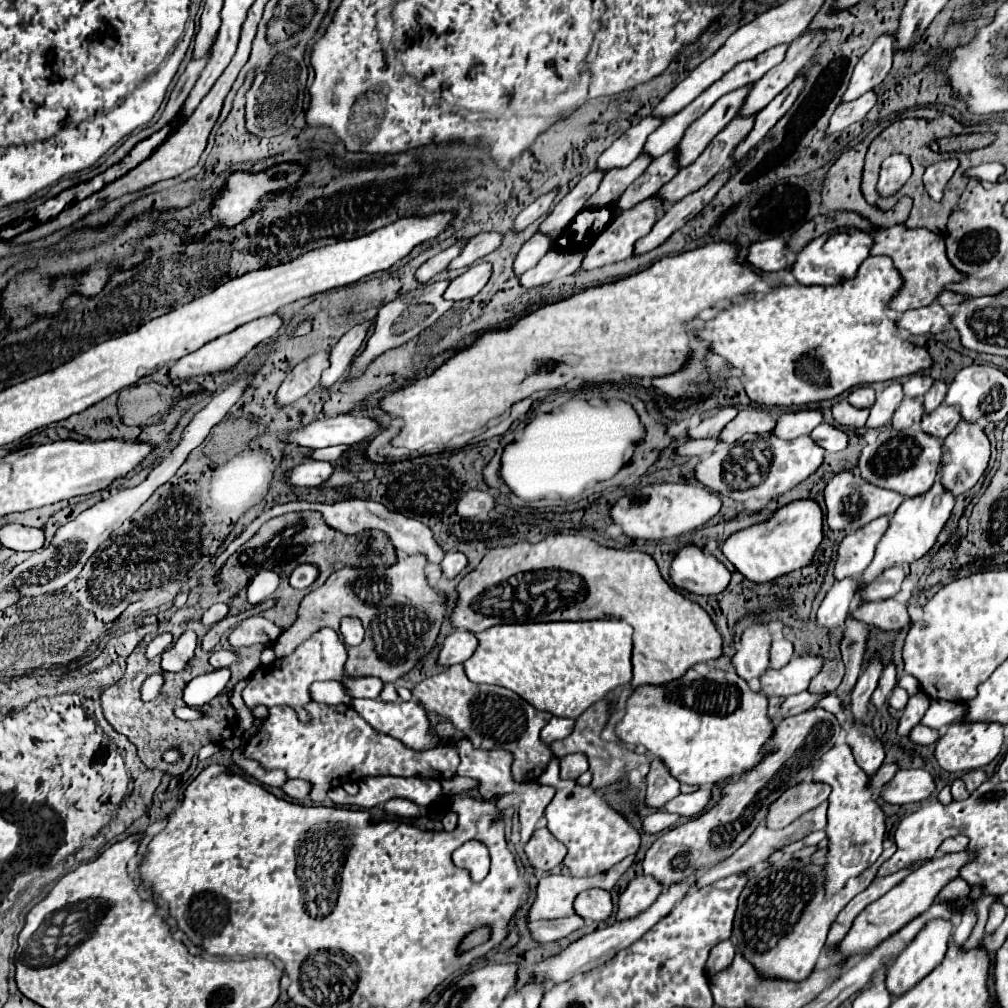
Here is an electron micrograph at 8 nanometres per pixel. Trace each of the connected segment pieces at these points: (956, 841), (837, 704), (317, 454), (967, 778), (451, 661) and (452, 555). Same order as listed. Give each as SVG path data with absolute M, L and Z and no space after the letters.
M957 835L957 837L951 837L951 839L945 839L939 847L939 853L957 853L957 851L963 851L963 847L967 847L969 839L965 835Z
M831 693L819 703L816 703L813 708L815 707L821 707L830 713L836 714L842 710L842 702L834 693Z
M343 445L325 447L325 449L315 449L315 451L311 453L311 457L313 457L313 459L323 459L323 461L331 461L331 463L335 463L347 449L349 449L349 447L343 447Z
M975 769L975 771L967 771L963 777L961 777L963 781L965 781L965 785L967 785L967 791L969 793L973 793L985 779L987 779L987 775L985 775L985 771L983 769Z
M457 629L445 639L445 645L439 653L439 665L451 667L457 663L465 663L475 653L475 647L477 647L475 633Z
M449 551L441 561L441 569L449 579L455 579L465 569L465 565L467 565L467 557L459 551Z

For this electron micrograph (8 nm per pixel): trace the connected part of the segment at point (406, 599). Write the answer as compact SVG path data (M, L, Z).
M403 555L387 569L343 567L335 571L319 589L303 597L297 621L275 641L275 655L279 659L291 655L289 651L321 627L331 627L339 633L339 621L343 615L359 617L365 627L365 639L349 651L345 671L351 677L373 675L383 683L397 681L407 675L435 645L447 611L447 599L427 583L423 571L425 565L427 559L423 555Z

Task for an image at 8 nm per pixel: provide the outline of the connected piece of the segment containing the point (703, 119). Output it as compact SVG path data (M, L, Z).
M751 85L723 95L707 113L703 113L697 121L687 127L681 143L675 147L679 169L691 165L713 141L713 137L727 127L727 123L739 113L747 91L751 91Z

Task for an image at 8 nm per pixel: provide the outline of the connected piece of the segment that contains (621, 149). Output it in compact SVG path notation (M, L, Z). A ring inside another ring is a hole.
M645 117L639 125L631 127L627 133L623 133L609 149L605 149L605 153L599 157L597 161L597 169L607 173L611 169L621 169L627 167L631 161L635 161L645 145L645 139L661 125L663 121L653 119L653 117Z

